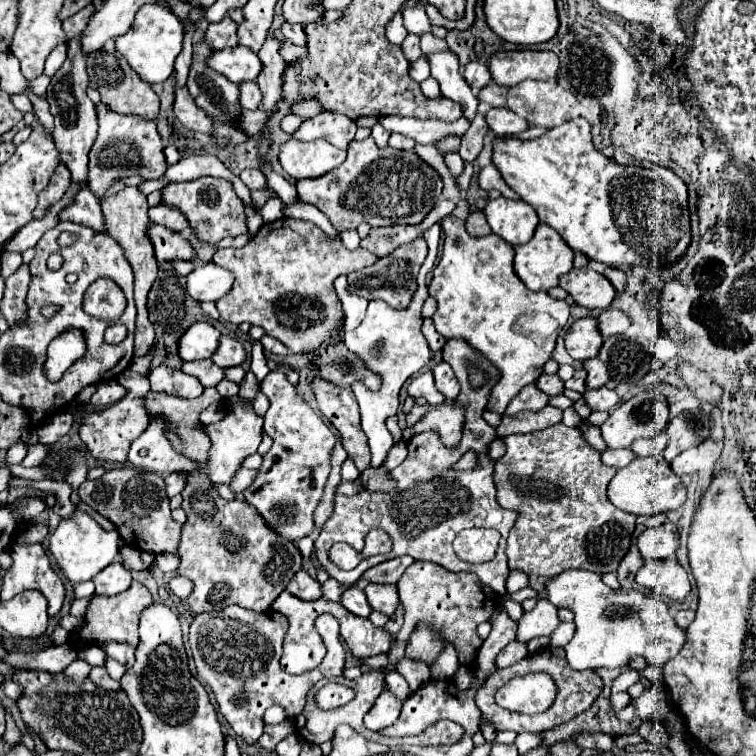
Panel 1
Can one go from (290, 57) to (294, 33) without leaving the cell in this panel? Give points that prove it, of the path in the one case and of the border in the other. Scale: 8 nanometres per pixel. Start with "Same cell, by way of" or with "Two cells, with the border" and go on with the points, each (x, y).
Two cells, with the border (283, 39), (289, 40), (289, 42), (295, 44), (295, 46), (307, 47)

